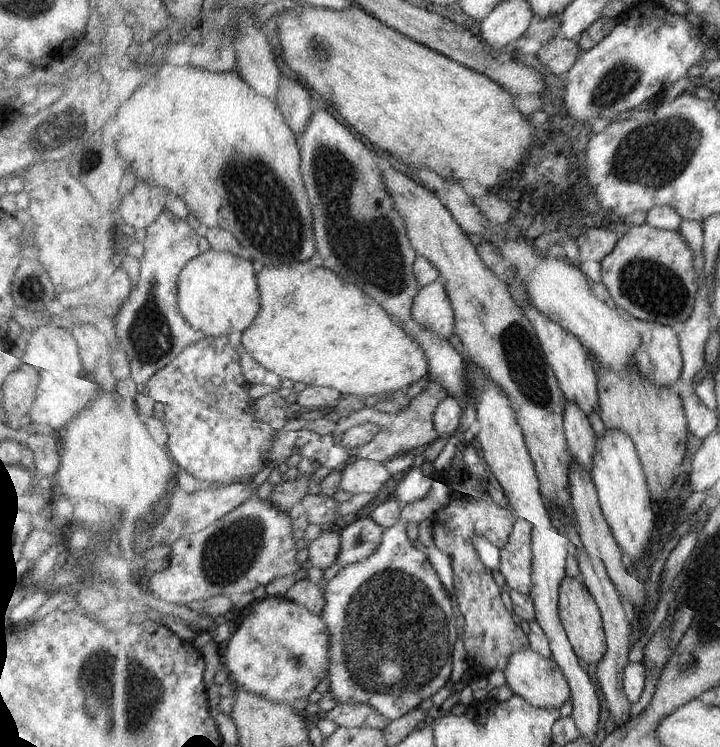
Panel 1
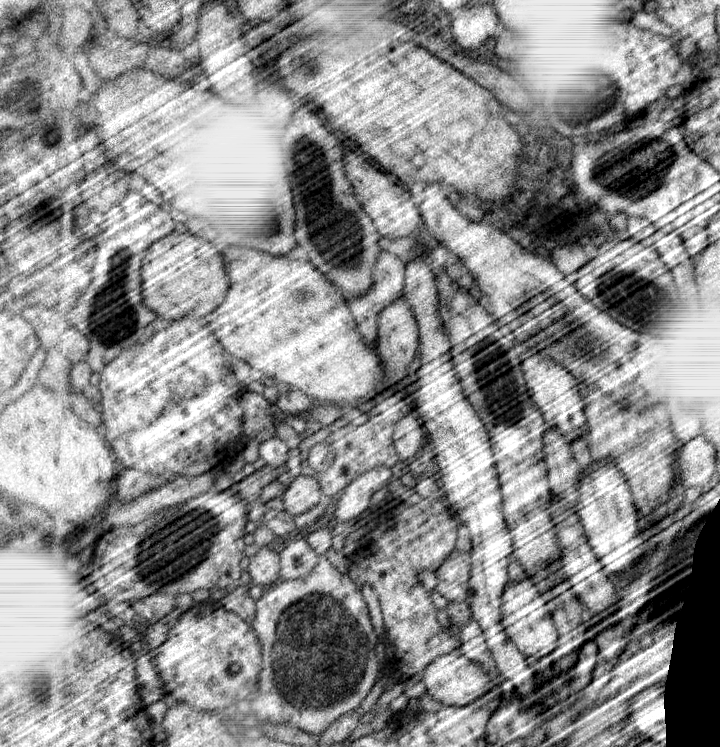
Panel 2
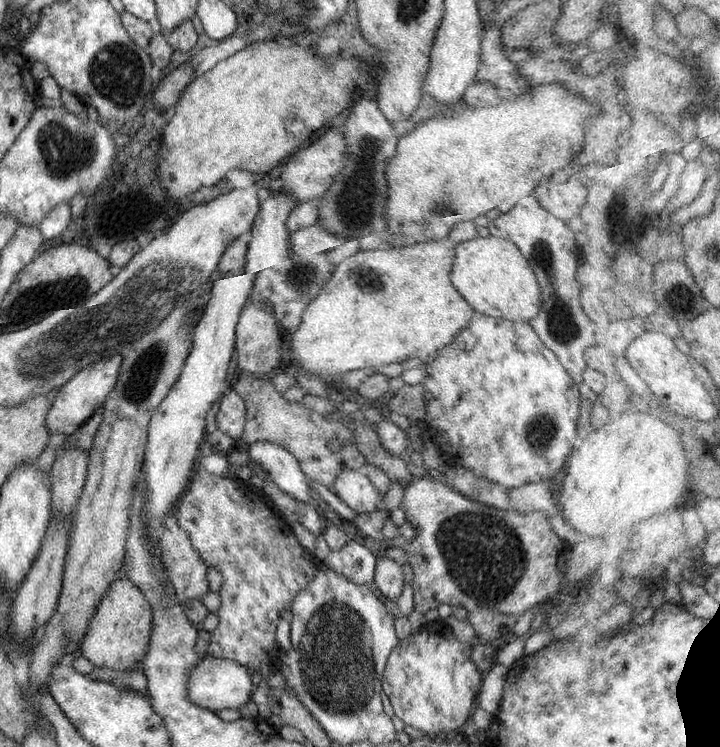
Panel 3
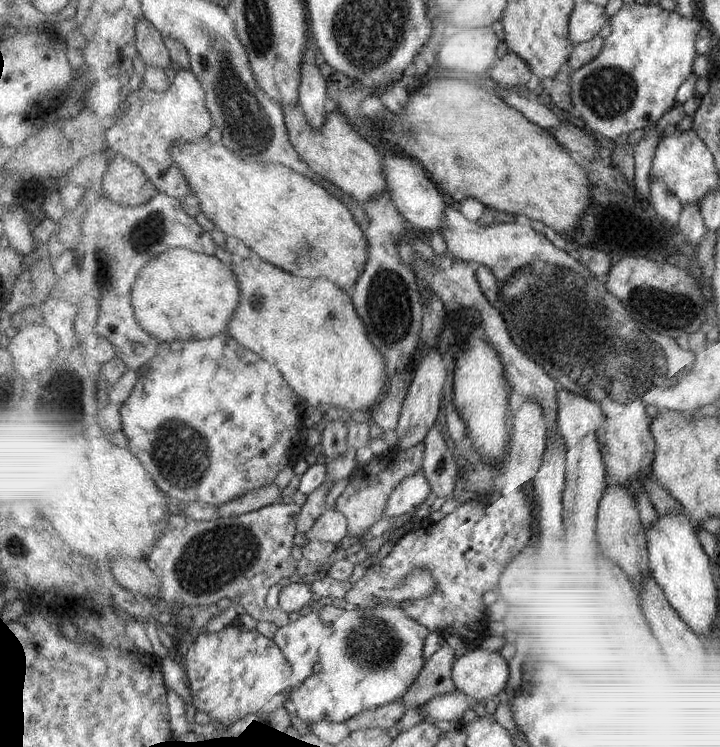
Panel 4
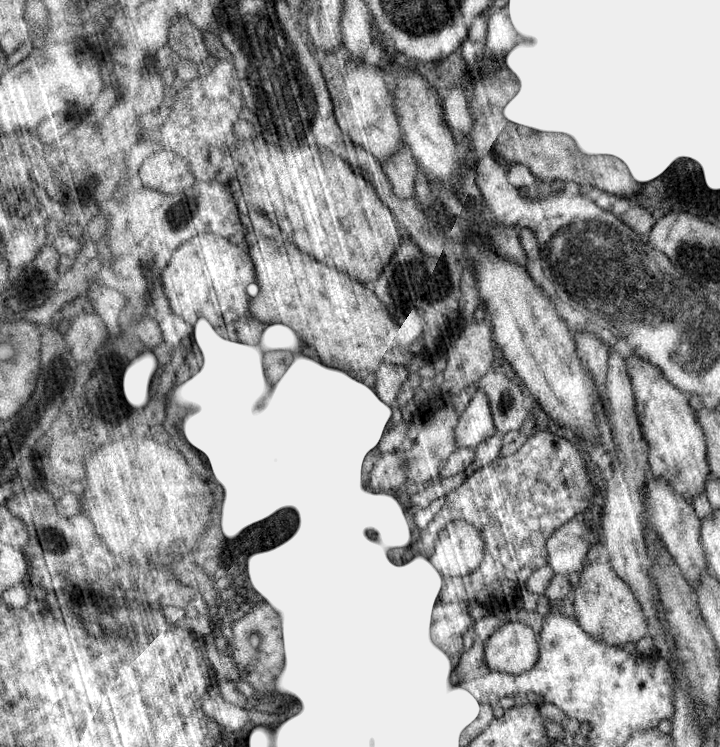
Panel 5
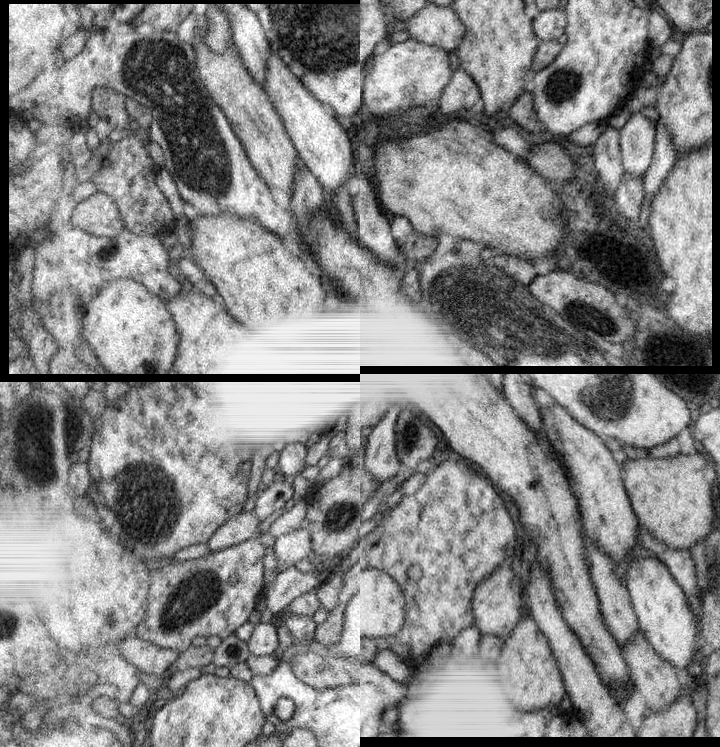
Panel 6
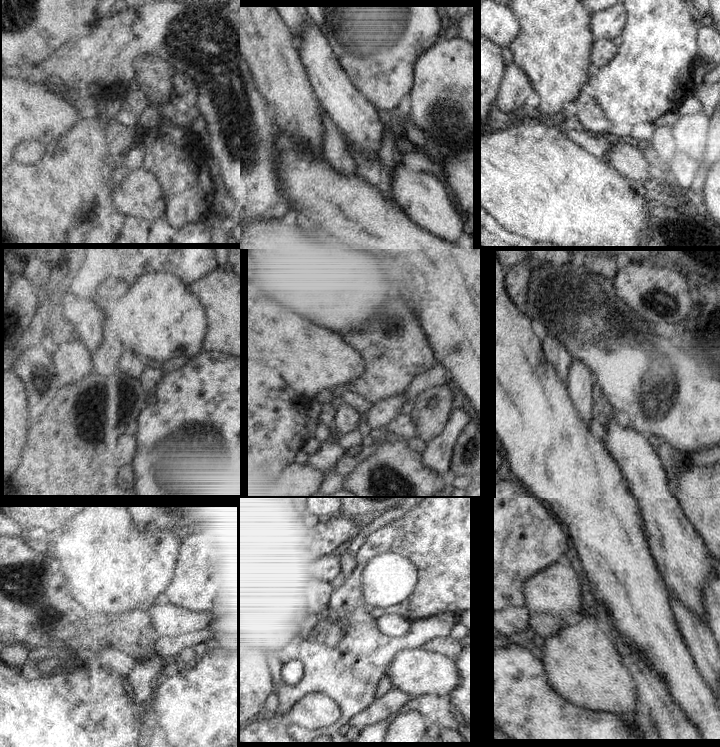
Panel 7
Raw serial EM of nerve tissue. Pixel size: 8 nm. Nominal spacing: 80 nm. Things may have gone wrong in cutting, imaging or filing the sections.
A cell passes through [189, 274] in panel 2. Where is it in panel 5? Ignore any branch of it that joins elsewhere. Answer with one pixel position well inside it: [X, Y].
[211, 280]

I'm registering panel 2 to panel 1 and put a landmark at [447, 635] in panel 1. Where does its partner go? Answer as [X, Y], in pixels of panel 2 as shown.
[370, 654]

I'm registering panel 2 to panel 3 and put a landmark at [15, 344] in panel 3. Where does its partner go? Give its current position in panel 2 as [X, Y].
[630, 343]

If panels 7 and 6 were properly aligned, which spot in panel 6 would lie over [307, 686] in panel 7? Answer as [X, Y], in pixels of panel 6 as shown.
[297, 722]

